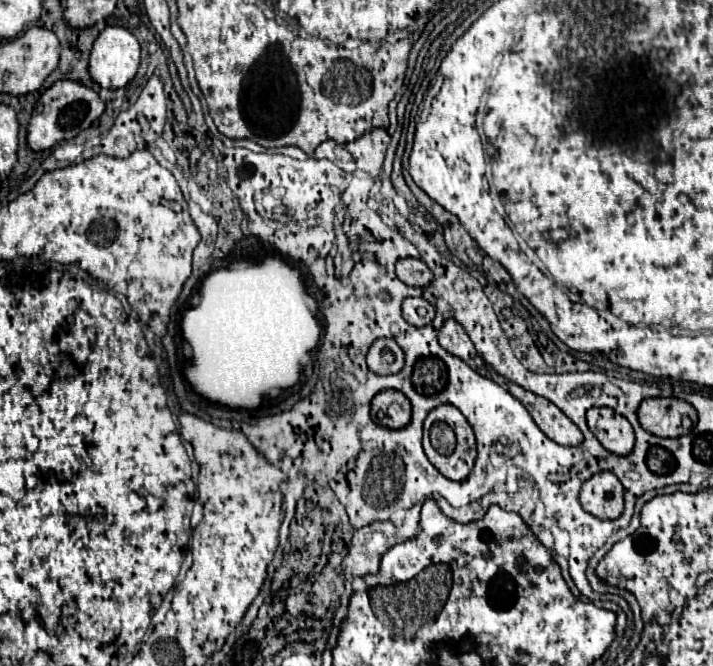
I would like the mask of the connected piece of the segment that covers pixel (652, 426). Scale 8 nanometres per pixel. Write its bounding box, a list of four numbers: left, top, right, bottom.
[638,398,696,438]

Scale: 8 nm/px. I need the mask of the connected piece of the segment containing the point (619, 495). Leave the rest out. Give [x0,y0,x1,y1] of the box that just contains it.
[580,472,624,520]

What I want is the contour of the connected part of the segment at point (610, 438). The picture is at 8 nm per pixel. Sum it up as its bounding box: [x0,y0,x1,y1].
[586,408,636,456]

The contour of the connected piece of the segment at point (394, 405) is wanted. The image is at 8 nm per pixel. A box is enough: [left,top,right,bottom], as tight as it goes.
[372,390,410,428]

